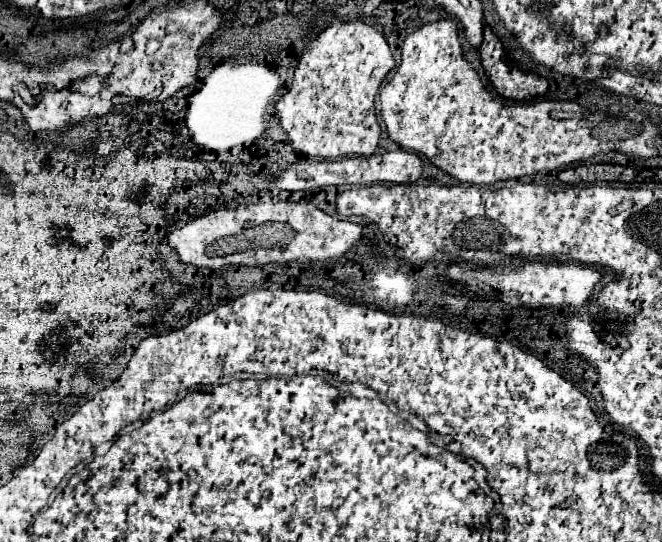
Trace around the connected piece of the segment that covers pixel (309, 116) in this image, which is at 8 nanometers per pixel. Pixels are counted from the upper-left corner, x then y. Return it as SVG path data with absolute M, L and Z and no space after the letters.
M332 19L330 25L308 43L294 71L288 93L276 103L280 123L292 147L308 157L368 157L380 141L374 97L380 83L394 67L394 57L382 33L362 21Z

